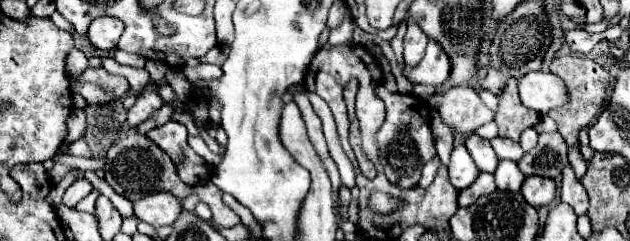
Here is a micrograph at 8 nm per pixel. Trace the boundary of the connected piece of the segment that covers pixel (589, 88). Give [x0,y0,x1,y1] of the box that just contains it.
[547,55,613,147]

